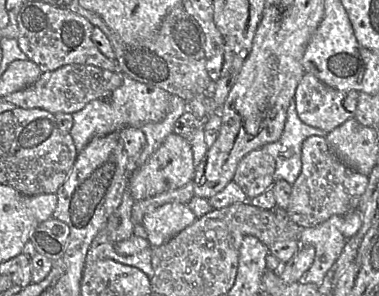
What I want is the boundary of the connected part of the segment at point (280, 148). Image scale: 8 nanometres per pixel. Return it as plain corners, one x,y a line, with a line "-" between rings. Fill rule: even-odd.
292,103
288,108
285,127
280,139
260,148
275,158
275,181
284,179
293,184
302,170
300,158
302,143
310,136
321,136
325,139
327,133
303,123

